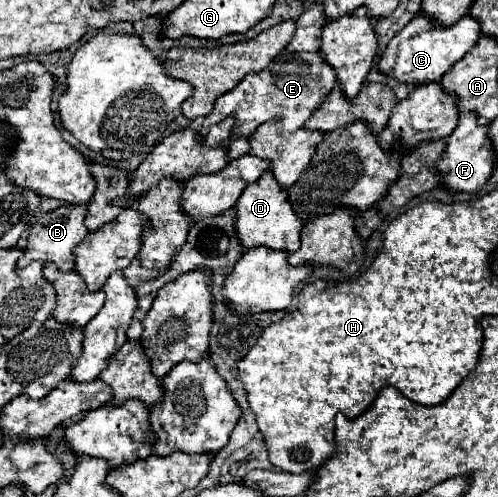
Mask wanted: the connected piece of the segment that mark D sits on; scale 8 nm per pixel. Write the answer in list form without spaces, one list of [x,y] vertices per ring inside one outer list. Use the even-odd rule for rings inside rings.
[[[264,172],[260,180],[250,184],[236,204],[236,222],[234,230],[238,232],[238,242],[242,248],[256,248],[266,246],[270,250],[282,250],[282,252],[296,252],[300,248],[300,230],[302,220],[294,214],[286,190],[278,186],[274,176],[270,172]]]

